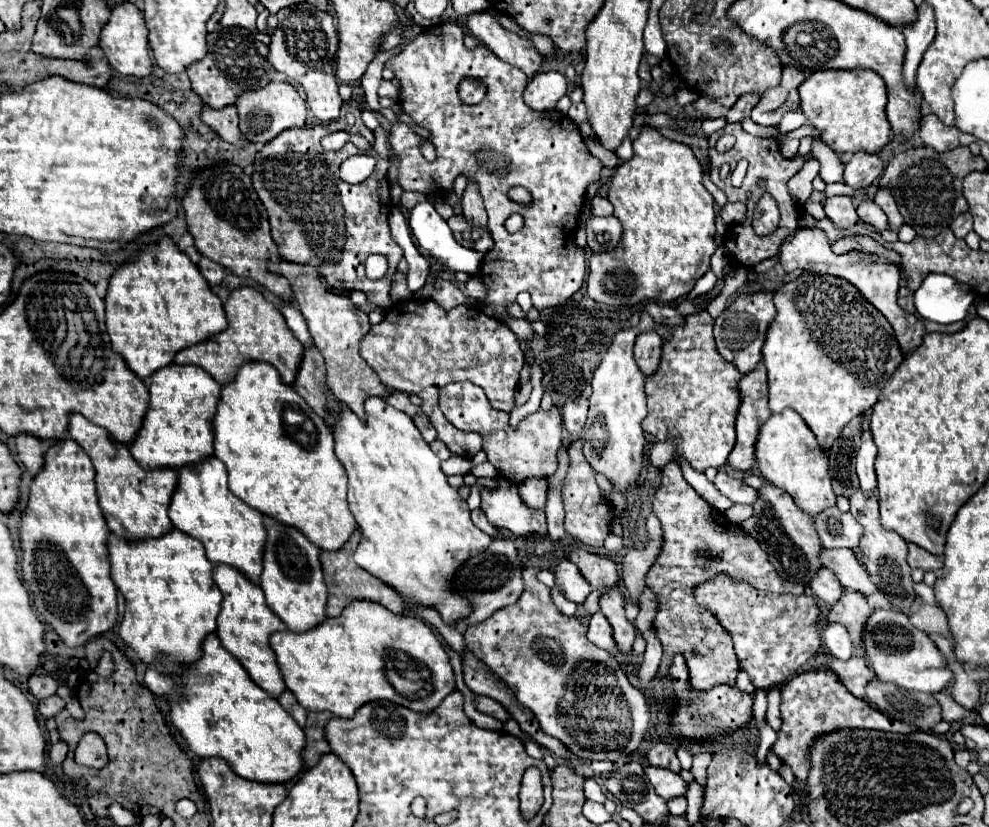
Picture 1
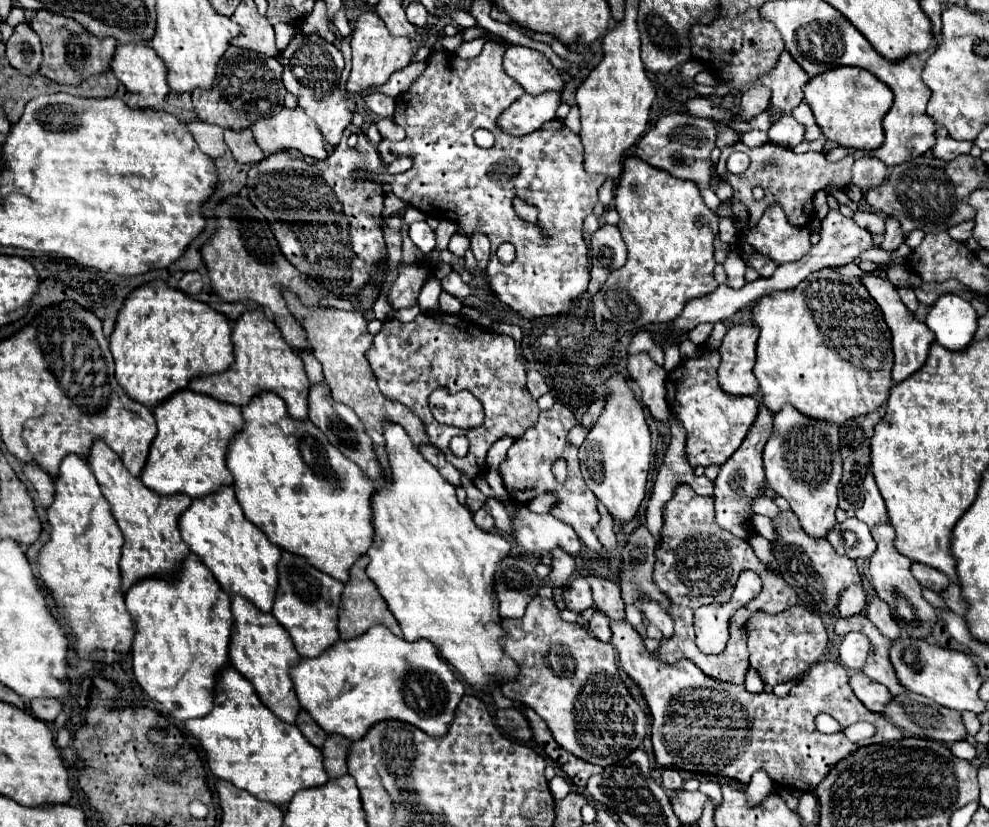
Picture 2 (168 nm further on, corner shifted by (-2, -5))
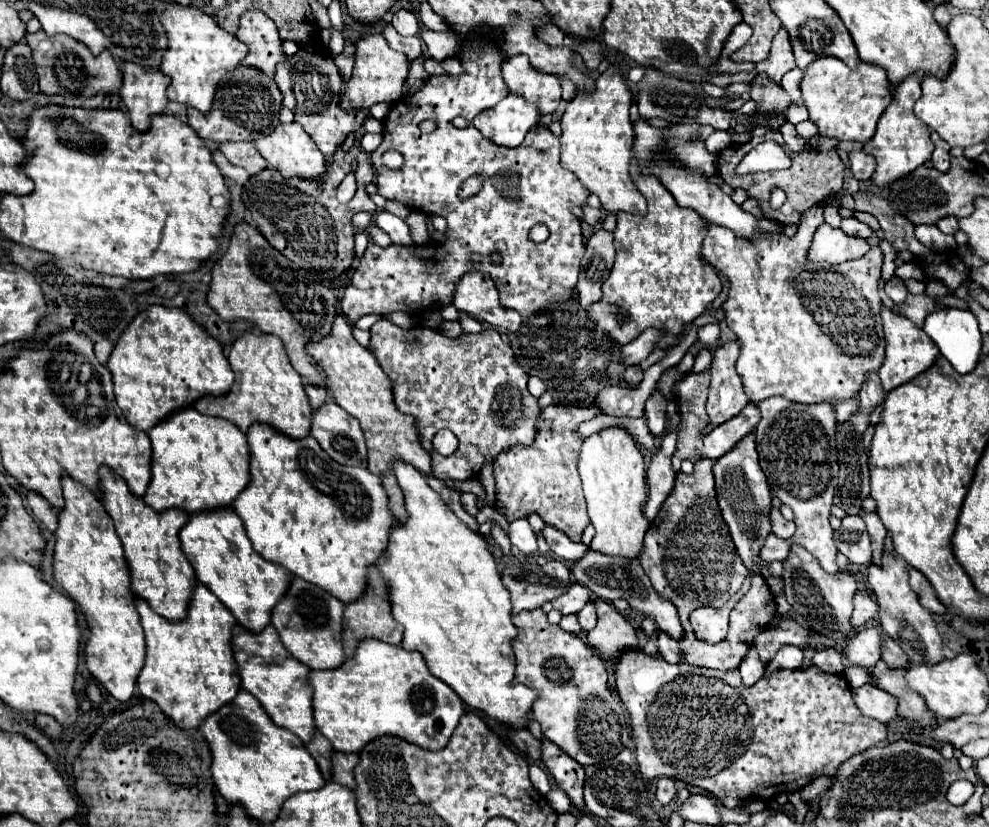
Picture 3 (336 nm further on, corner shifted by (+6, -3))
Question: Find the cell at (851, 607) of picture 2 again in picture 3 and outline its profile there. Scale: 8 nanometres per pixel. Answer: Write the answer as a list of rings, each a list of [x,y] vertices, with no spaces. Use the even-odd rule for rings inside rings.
[[[859,589],[853,595],[853,615],[851,615],[853,629],[867,625],[875,617],[877,617],[877,603],[871,599],[871,595],[865,589]]]

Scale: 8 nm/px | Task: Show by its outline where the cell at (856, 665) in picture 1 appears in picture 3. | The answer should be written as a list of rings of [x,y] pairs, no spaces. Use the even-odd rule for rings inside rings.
[[[873,683],[857,687],[851,693],[855,705],[865,717],[877,719],[887,725],[893,723],[893,717],[897,715],[897,699],[893,695],[885,693],[883,689],[877,689]]]

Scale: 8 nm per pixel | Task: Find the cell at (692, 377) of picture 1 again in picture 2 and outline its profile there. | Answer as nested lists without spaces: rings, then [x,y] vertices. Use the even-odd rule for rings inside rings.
[[[717,351],[683,359],[665,381],[667,405],[687,429],[687,459],[691,467],[709,467],[713,463],[723,465],[739,449],[759,413],[759,401],[755,397],[731,397],[719,389],[717,367]]]

